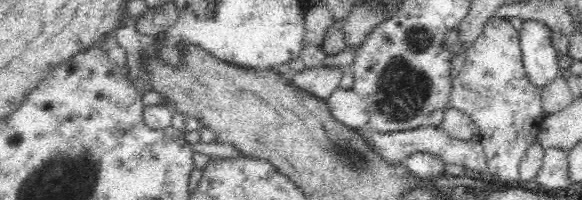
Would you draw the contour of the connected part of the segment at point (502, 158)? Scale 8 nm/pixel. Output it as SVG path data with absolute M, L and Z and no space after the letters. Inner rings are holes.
M491 16L484 22L482 34L467 47L465 61L453 79L447 107L468 114L476 124L476 138L486 158L486 171L502 181L519 179L519 161L536 134L545 115L541 108L541 90L530 85L522 67L519 34L508 19Z

